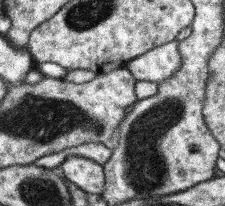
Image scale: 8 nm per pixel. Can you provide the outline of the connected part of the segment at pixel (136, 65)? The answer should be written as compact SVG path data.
M177 41L163 43L156 46L125 64L125 68L136 81L149 81L158 83L170 77L178 70L180 56L177 50Z

